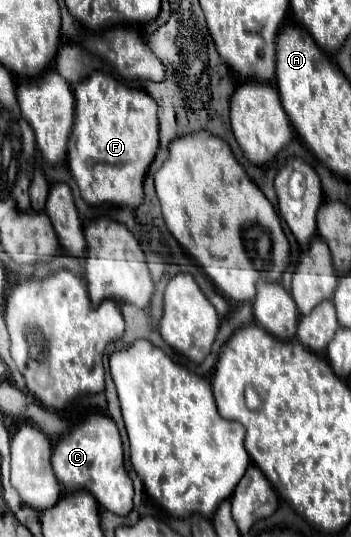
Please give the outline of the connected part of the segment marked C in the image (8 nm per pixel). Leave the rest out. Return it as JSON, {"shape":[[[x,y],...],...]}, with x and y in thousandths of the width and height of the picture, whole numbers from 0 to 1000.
{"shape":[[[262,773],[245,788],[188,806],[148,844],[148,870],[160,892],[188,914],[251,911],[291,948],[308,948],[330,959],[365,959],[376,952],[382,907],[353,873],[353,836],[336,795],[313,777]]]}

